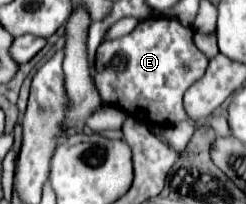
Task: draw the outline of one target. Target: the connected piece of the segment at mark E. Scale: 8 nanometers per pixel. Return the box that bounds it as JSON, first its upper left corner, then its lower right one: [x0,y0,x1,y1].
[95,16,209,124]

